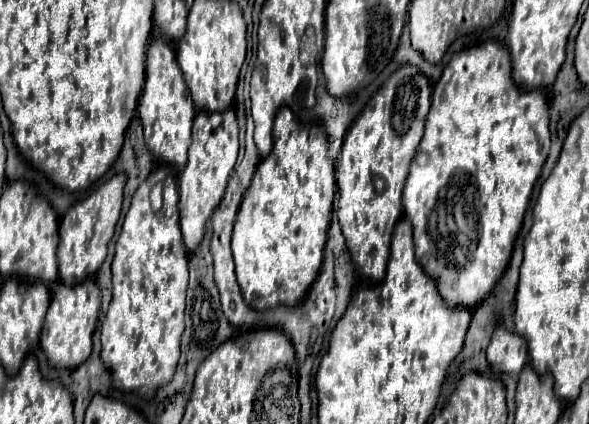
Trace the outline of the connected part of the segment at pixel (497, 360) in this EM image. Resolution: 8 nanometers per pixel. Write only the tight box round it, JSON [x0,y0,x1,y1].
[485,326,527,374]

